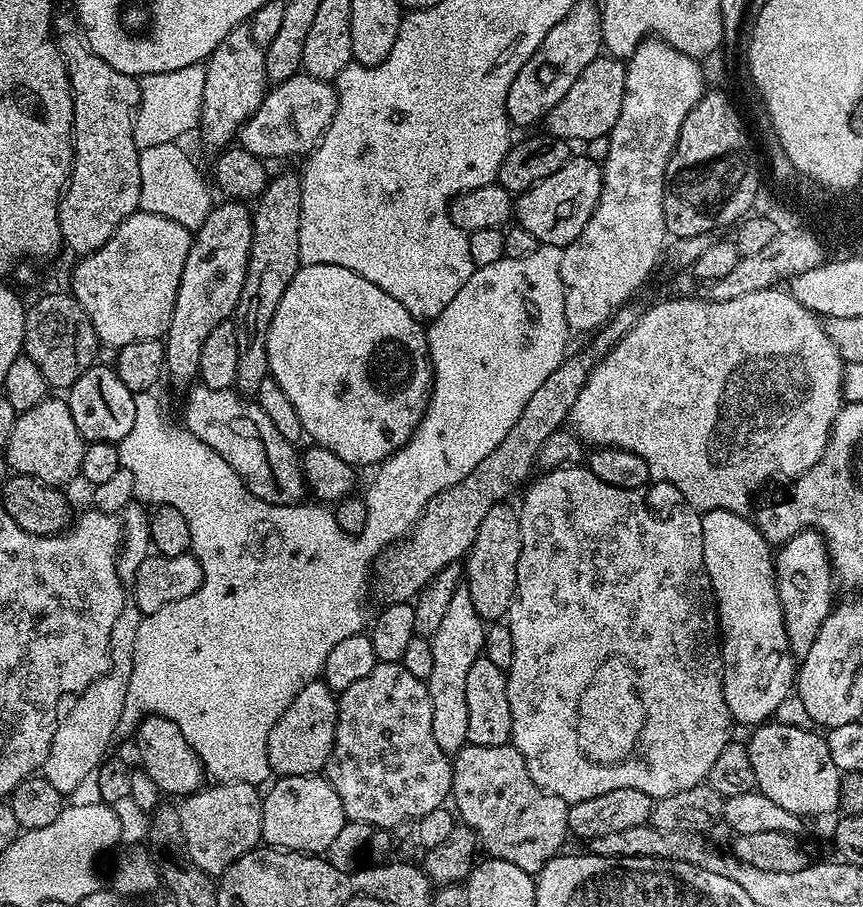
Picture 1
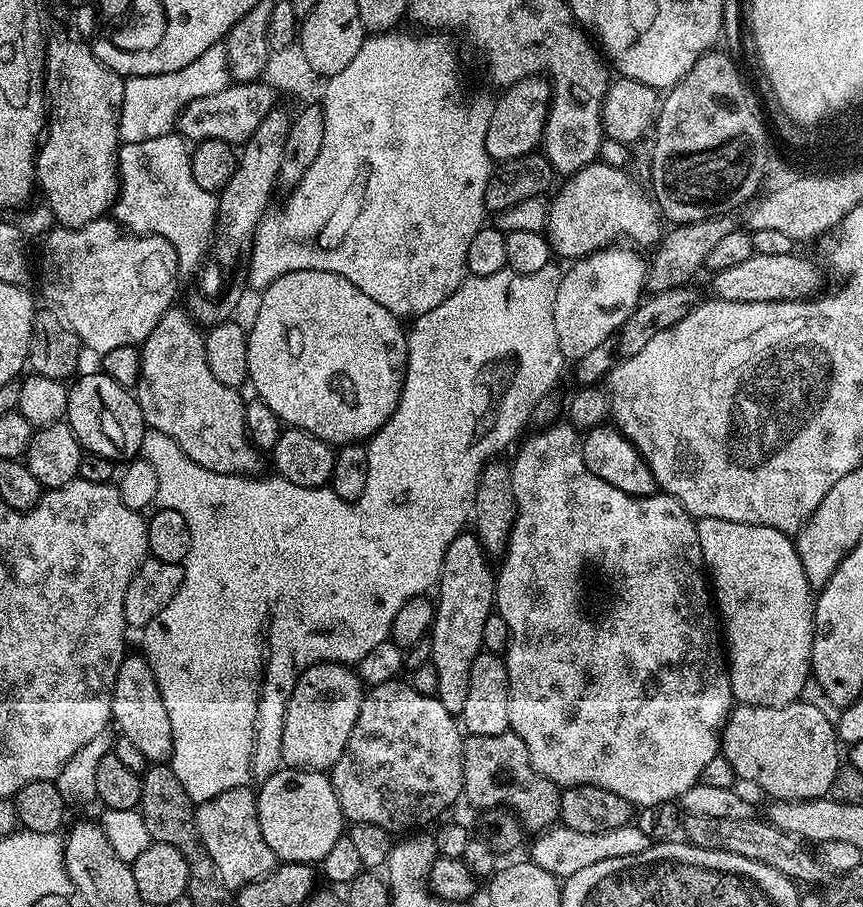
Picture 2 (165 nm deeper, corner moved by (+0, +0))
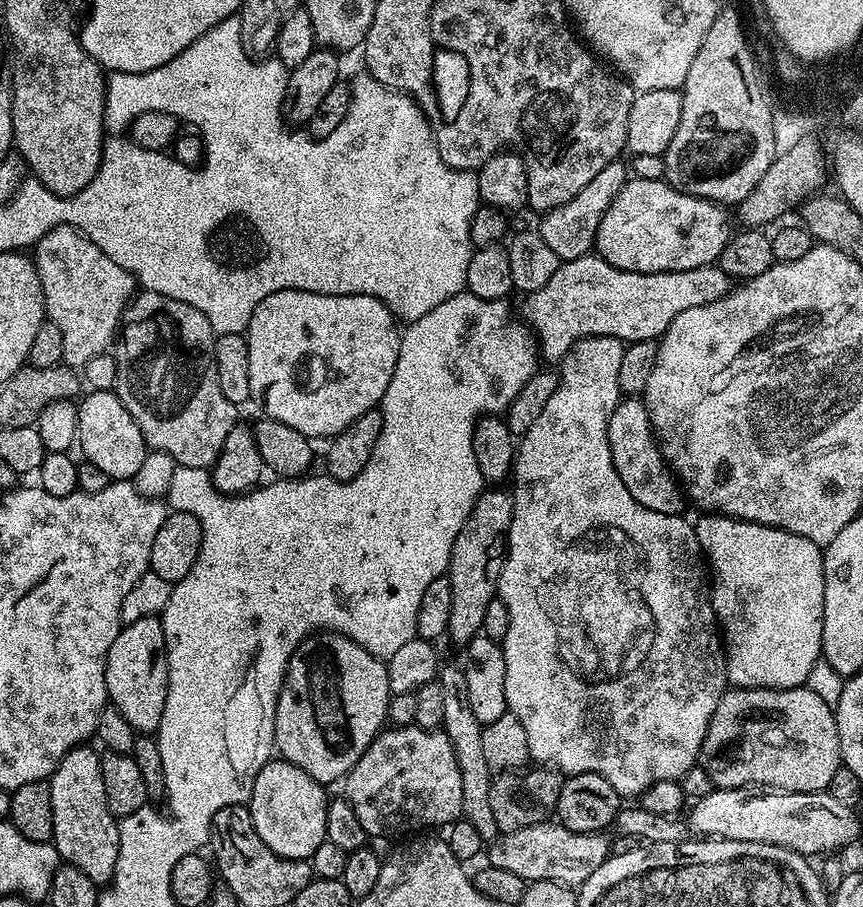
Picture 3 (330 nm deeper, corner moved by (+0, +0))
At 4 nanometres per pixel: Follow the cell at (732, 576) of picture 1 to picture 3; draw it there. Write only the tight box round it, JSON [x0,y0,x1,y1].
[694,514,824,688]

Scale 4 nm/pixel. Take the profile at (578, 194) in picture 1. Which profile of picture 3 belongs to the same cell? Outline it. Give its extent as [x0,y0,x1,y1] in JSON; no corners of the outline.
[595,179,734,272]

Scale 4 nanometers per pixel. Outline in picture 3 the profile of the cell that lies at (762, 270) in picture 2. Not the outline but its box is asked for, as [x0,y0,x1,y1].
[522,254,734,362]

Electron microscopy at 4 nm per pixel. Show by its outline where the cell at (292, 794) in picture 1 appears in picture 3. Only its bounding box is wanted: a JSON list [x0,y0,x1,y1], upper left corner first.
[246,758,330,860]

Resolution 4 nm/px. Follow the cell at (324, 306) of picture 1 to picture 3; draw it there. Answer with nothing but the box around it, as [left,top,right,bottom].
[248,290,401,438]

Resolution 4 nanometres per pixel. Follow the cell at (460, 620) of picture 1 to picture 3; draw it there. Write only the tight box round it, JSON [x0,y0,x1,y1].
[446,486,512,646]

